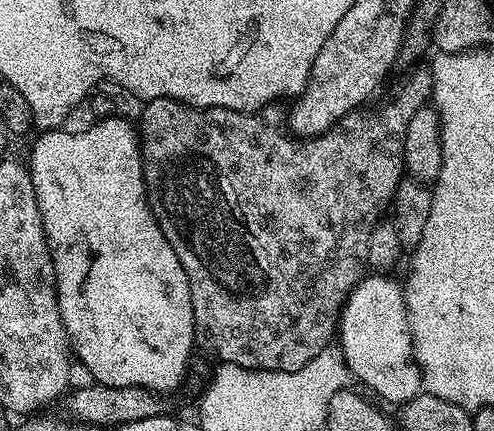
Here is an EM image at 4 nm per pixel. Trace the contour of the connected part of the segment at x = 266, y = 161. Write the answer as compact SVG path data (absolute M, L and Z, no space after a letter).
M429 69L414 70L390 94L390 102L375 110L359 108L345 114L331 130L317 138L291 136L287 127L274 118L261 118L258 112L202 109L189 106L171 98L151 98L142 110L142 123L137 123L136 134L142 152L142 179L146 185L146 199L158 227L164 232L168 244L176 252L190 285L190 299L194 309L194 333L199 347L203 346L219 363L239 365L242 369L296 372L304 368L313 357L327 349L326 342L332 338L332 319L341 311L349 293L363 277L362 266L370 247L370 237L379 221L378 209L389 203L397 192L398 183L404 178L404 136L408 132L408 120L434 93L434 76Z

